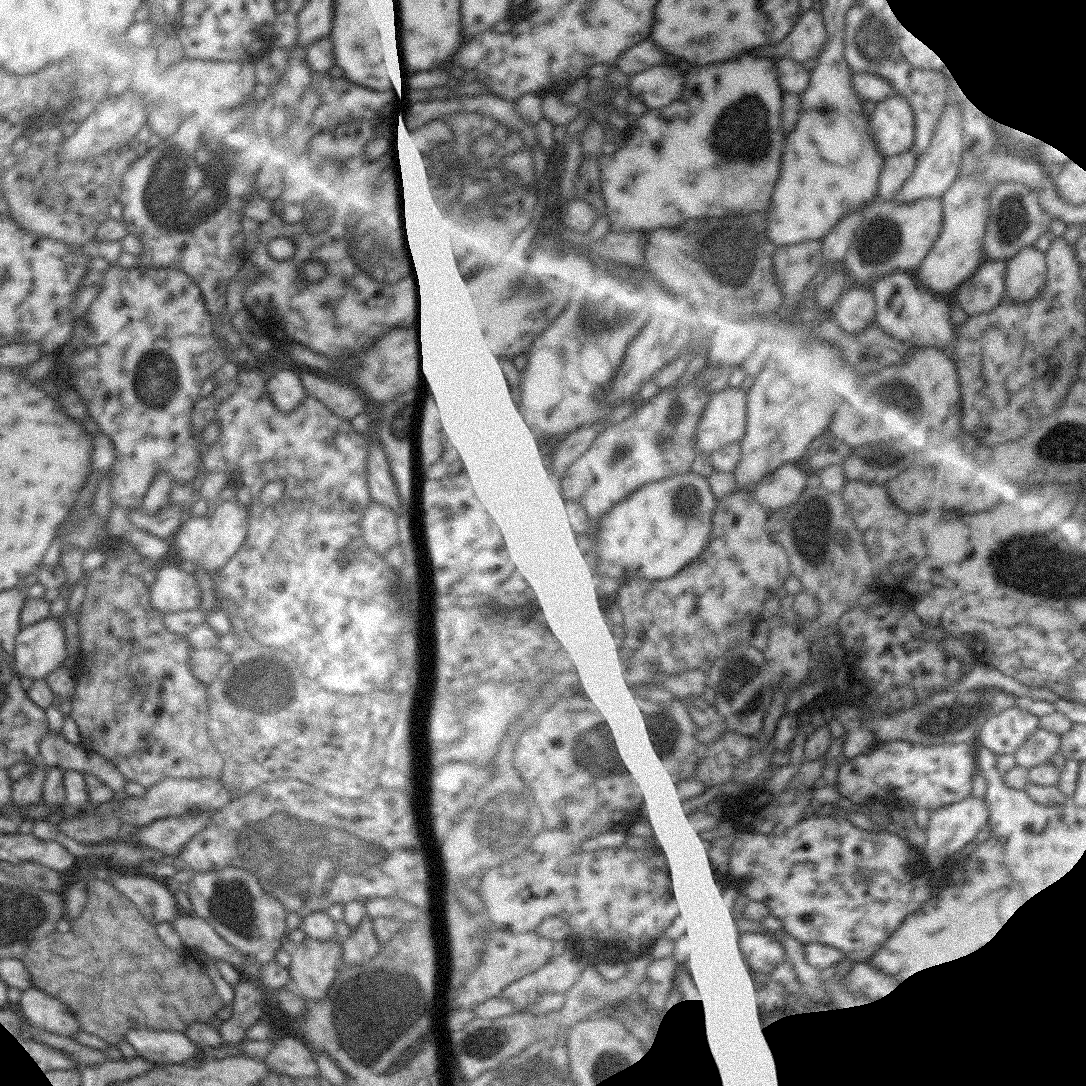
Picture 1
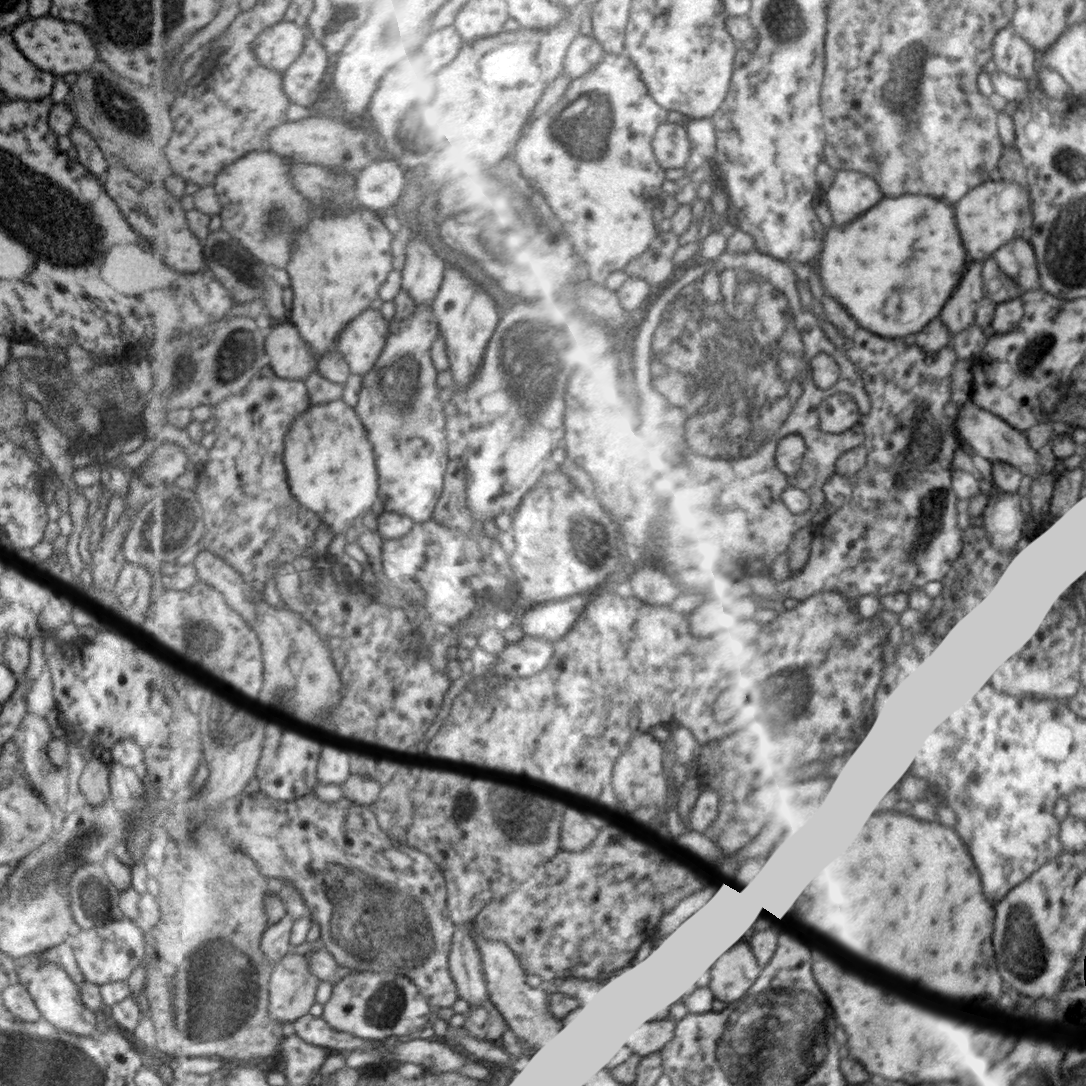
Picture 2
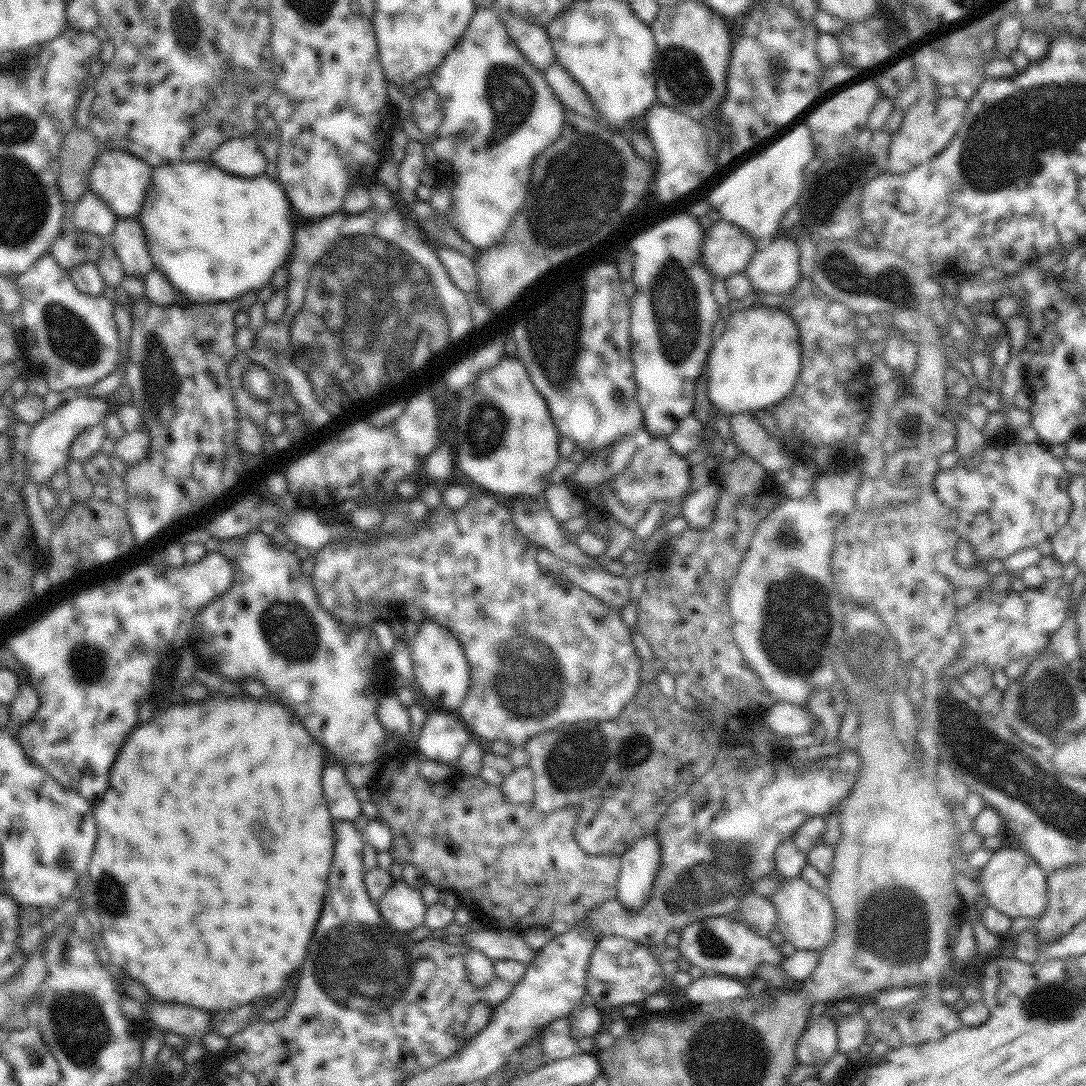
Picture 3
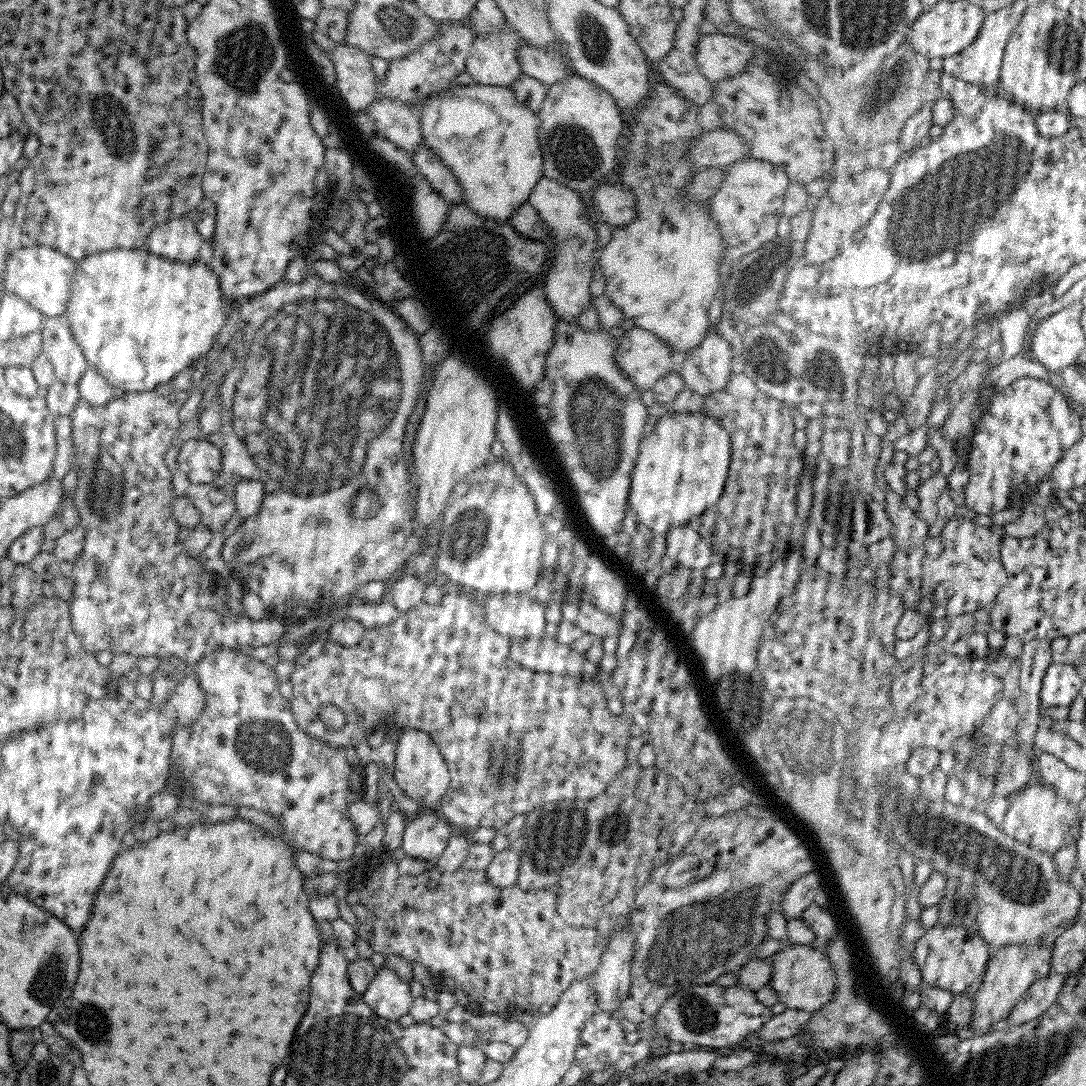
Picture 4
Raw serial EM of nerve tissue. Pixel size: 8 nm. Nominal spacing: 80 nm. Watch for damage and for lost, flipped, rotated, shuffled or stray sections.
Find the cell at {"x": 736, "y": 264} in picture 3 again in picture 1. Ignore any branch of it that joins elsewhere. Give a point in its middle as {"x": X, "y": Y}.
{"x": 722, "y": 419}

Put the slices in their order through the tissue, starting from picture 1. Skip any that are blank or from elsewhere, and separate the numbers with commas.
1, 2, 4, 3

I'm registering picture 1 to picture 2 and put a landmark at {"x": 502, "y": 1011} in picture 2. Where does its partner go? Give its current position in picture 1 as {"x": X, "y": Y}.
{"x": 134, "y": 825}

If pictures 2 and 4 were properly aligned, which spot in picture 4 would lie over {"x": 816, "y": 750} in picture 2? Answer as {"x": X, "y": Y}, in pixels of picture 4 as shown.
{"x": 227, "y": 797}

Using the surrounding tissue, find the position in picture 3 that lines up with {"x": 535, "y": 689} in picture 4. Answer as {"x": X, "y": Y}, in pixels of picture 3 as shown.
{"x": 557, "y": 600}

